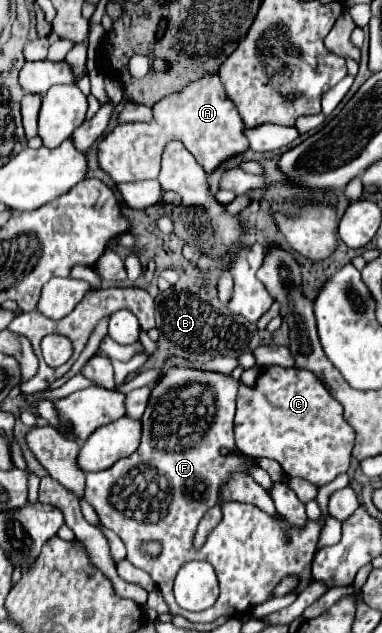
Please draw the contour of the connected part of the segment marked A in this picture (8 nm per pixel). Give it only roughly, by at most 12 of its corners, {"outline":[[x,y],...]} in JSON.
{"outline":[[218,76],[98,142],[114,182],[158,178],[180,140],[206,174],[250,148]]}

